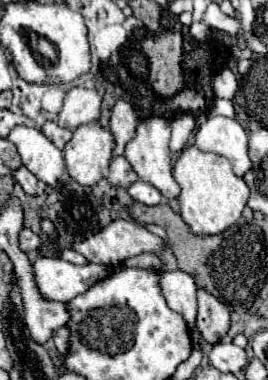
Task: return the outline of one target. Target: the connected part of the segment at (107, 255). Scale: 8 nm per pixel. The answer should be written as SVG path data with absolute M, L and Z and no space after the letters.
M115 219L111 221L111 225L103 227L99 233L83 241L71 243L71 249L87 257L87 261L107 265L107 267L119 265L121 261L145 251L155 253L159 257L165 253L159 237L155 237L145 227L125 219Z

